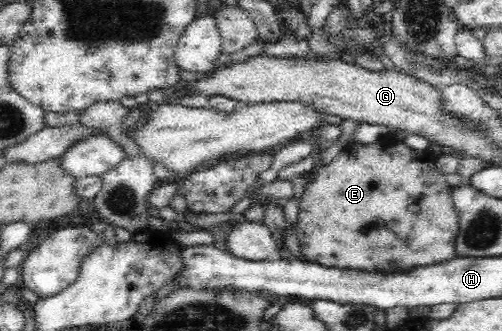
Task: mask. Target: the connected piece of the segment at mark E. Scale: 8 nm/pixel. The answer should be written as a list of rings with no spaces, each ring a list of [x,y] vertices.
[[[379,139],[375,143],[363,144],[363,145],[355,142],[349,143],[348,145],[345,145],[342,151],[330,164],[313,168],[311,170],[311,178],[306,183],[303,194],[299,199],[299,210],[298,210],[297,223],[295,228],[296,228],[297,237],[299,239],[299,249],[301,255],[303,255],[303,257],[306,257],[307,261],[318,262],[318,264],[322,265],[323,267],[328,267],[328,268],[335,267],[335,268],[339,268],[340,270],[361,271],[362,273],[379,272],[383,274],[399,274],[399,273],[405,274],[409,270],[417,269],[419,266],[435,266],[441,262],[449,262],[450,259],[453,259],[458,255],[457,248],[455,247],[455,238],[456,235],[458,234],[458,213],[457,210],[454,208],[454,203],[452,200],[452,187],[447,183],[446,176],[441,172],[435,171],[434,161],[431,161],[431,159],[429,159],[429,161],[427,161],[427,159],[423,159],[423,157],[421,157],[421,155],[417,153],[417,150],[413,150],[412,148],[409,148],[406,144],[404,144],[404,142],[395,141],[393,139]]]

